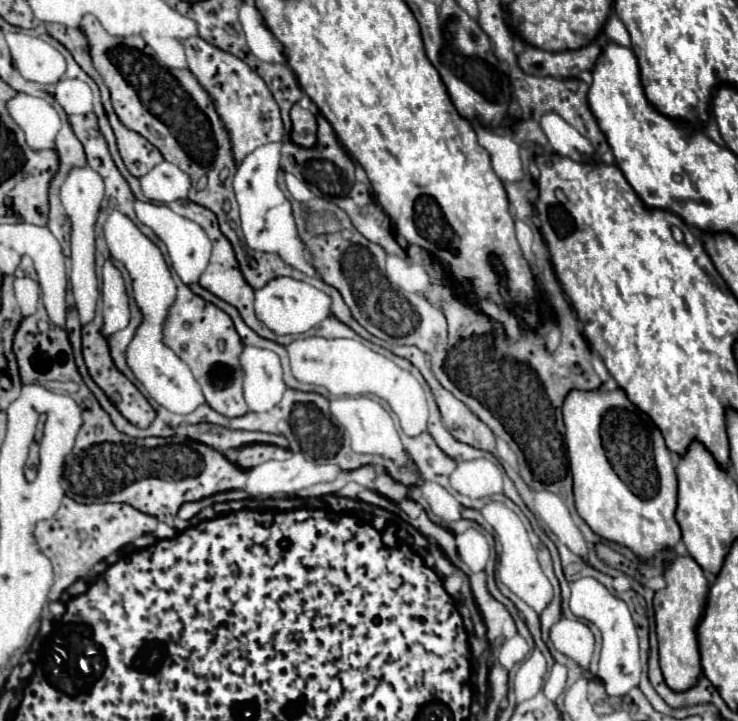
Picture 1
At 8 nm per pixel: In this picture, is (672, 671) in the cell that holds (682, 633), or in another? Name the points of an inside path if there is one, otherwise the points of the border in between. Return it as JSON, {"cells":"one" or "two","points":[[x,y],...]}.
{"cells":"one","points":[[682,667]]}

